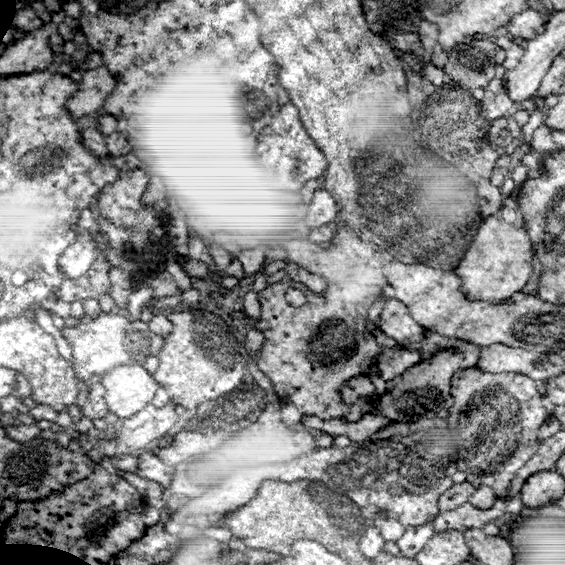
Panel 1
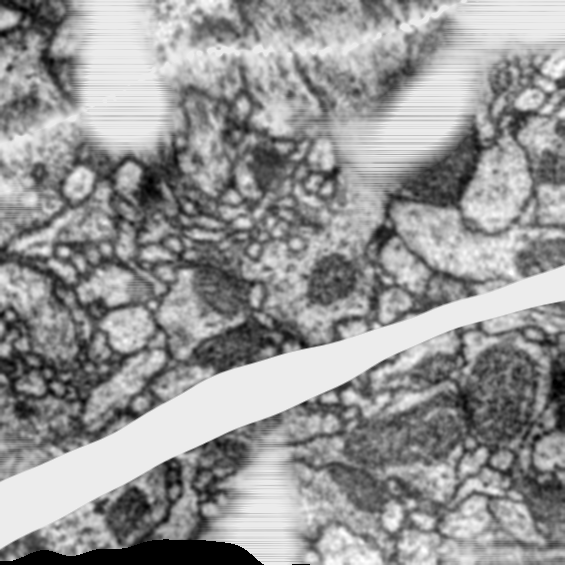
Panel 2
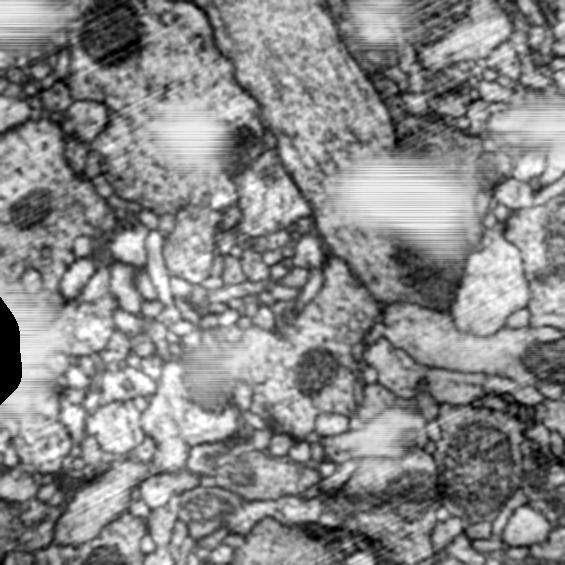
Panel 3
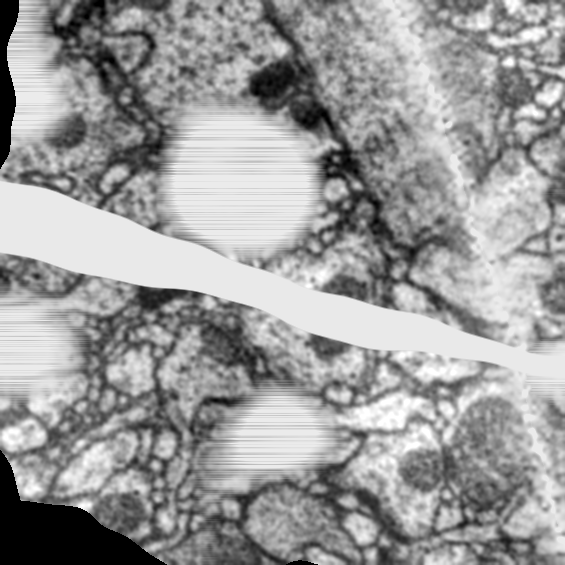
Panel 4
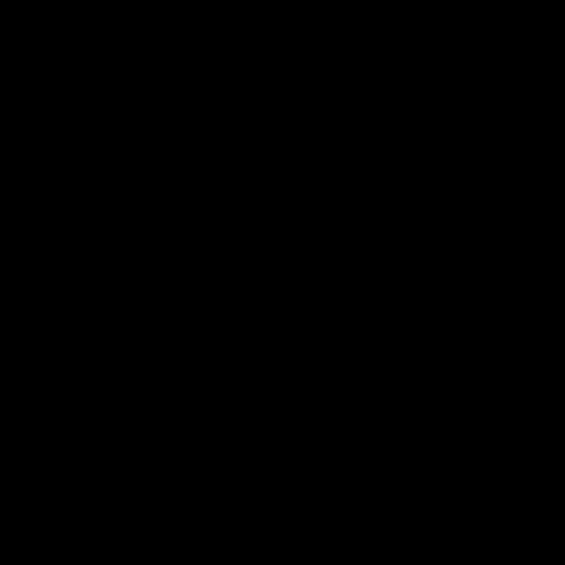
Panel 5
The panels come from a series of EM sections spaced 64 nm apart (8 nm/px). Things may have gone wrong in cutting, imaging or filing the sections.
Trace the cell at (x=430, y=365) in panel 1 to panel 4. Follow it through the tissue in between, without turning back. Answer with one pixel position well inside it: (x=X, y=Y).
(x=389, y=414)

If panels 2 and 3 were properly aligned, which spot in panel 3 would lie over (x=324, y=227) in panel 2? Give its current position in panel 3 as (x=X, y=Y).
(x=309, y=321)

